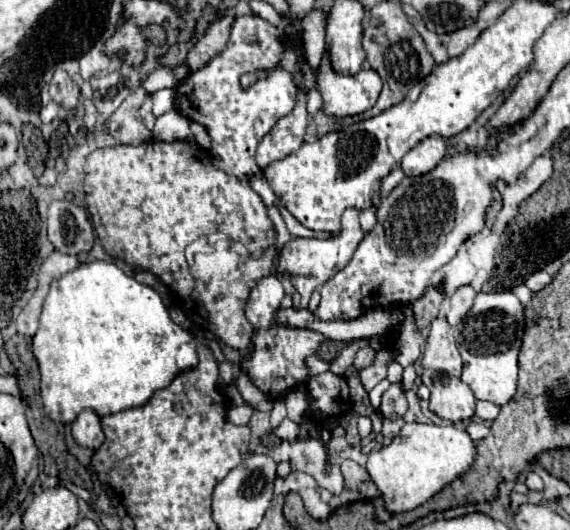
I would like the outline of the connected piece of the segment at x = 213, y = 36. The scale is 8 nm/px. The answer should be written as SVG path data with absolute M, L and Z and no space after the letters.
M222 16L218 22L210 24L210 28L202 36L202 40L188 52L190 70L200 70L212 58L216 58L216 54L220 54L224 50L224 46L228 44L228 38L230 38L232 22L234 22L232 16Z

